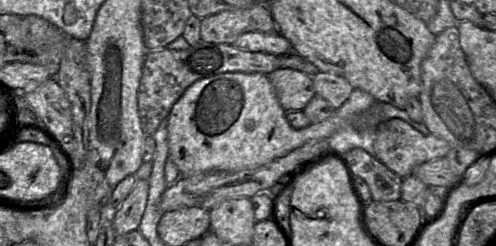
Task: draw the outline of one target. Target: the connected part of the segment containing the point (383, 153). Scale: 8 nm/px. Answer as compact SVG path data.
M401 119L385 120L374 131L375 158L390 171L401 178L408 177L420 164L439 158L444 158L451 145L432 134L423 135Z

